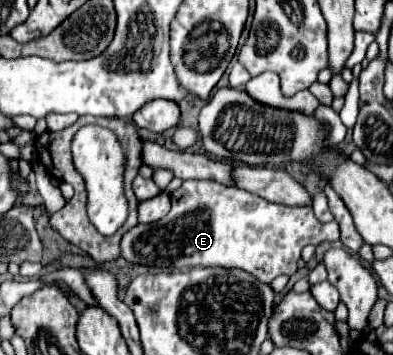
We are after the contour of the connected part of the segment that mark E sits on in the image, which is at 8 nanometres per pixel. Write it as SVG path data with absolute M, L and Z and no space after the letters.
M183 180L181 188L171 194L171 210L165 218L153 224L137 224L121 238L121 258L129 264L151 266L161 272L183 272L195 266L203 268L235 268L245 270L257 280L271 284L277 276L293 276L297 272L297 260L301 248L307 244L339 240L339 224L317 222L311 206L285 206L267 202L255 194L227 186L215 180Z

